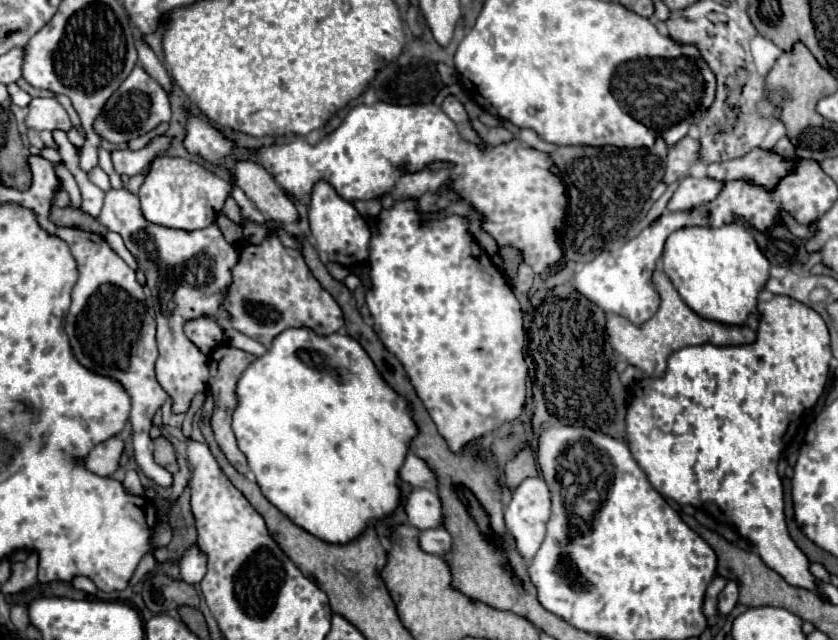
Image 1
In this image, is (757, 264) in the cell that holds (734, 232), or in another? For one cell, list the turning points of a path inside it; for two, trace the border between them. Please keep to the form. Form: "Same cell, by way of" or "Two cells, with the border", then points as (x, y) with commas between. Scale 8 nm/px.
Same cell, by way of (750, 255)

